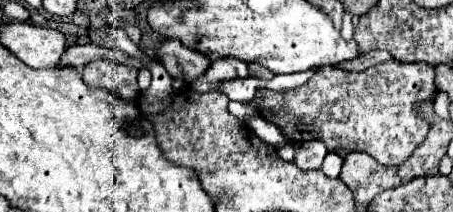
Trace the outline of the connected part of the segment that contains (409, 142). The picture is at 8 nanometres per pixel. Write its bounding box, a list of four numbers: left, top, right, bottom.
[251,61,437,165]

